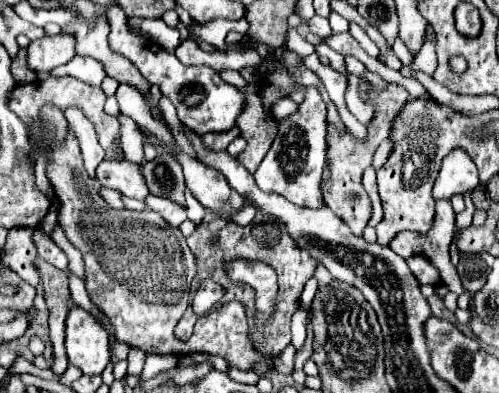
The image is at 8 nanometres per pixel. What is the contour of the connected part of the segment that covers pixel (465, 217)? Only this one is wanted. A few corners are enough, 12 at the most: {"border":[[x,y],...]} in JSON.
{"border":[[464,193],[466,209],[456,215],[456,229],[471,225],[476,210],[470,193]]}

